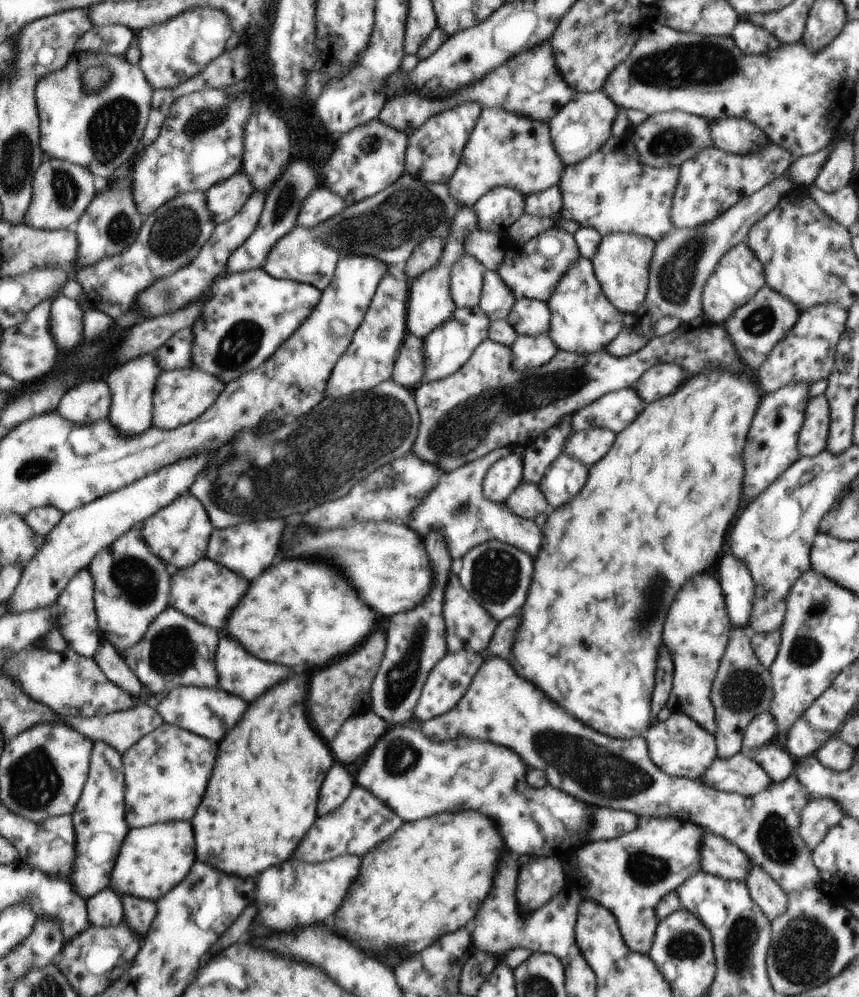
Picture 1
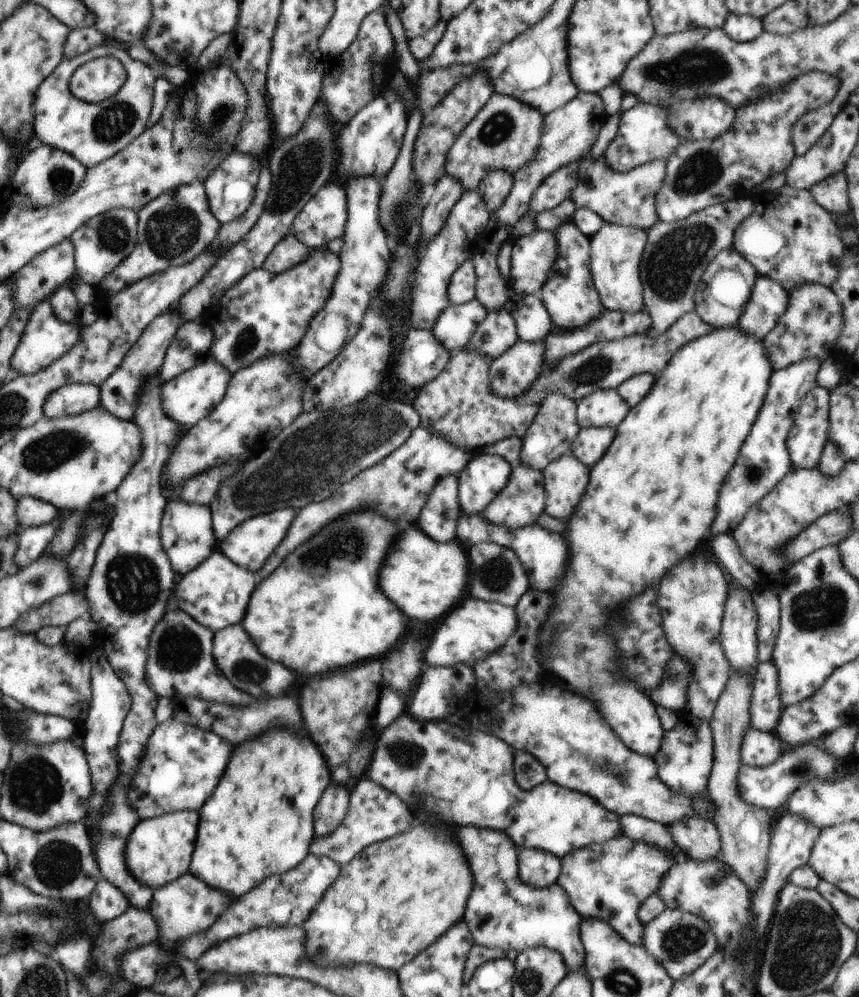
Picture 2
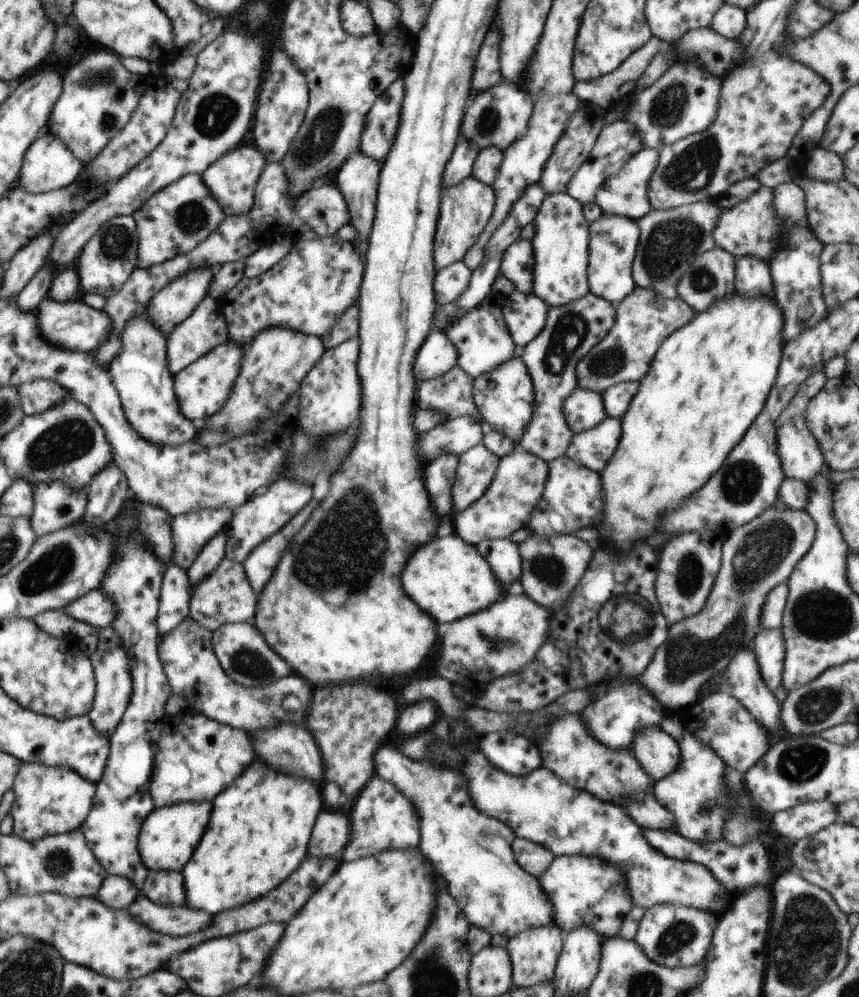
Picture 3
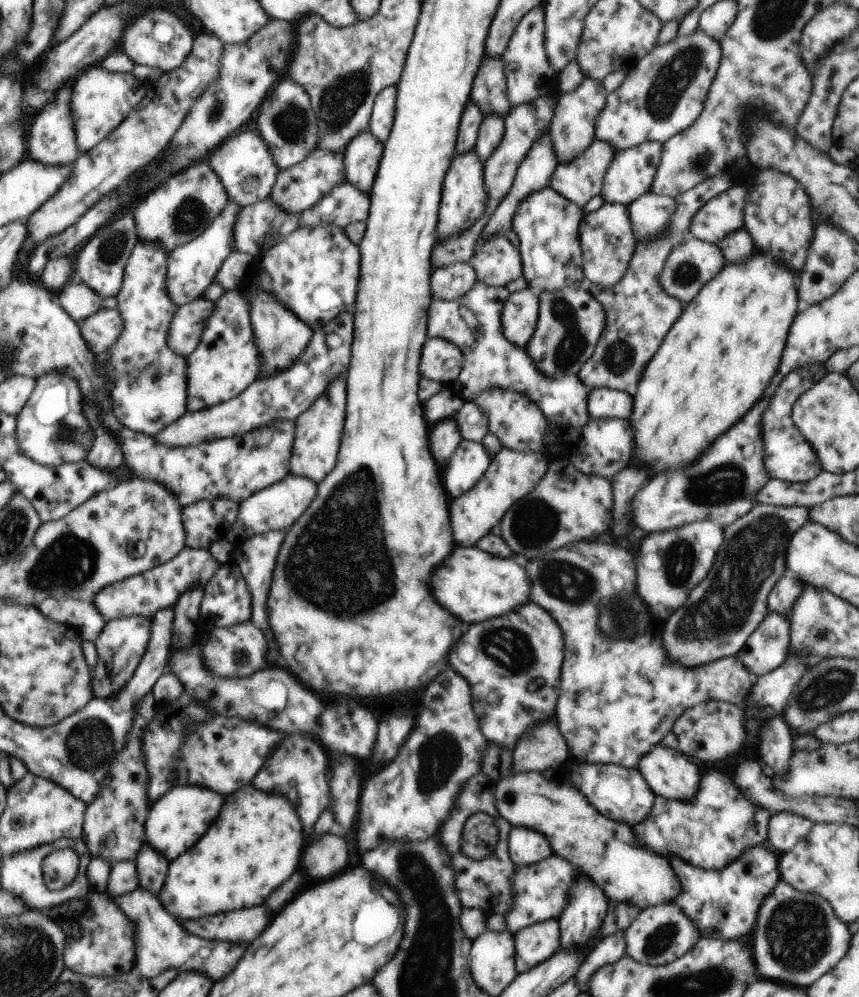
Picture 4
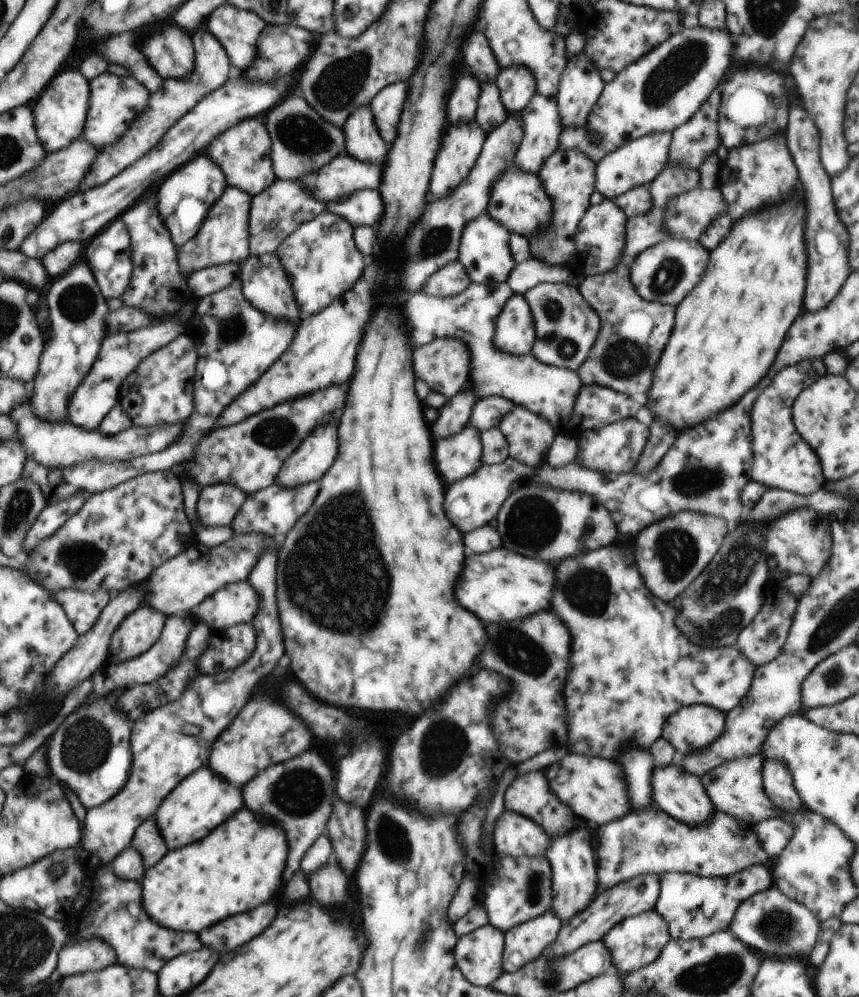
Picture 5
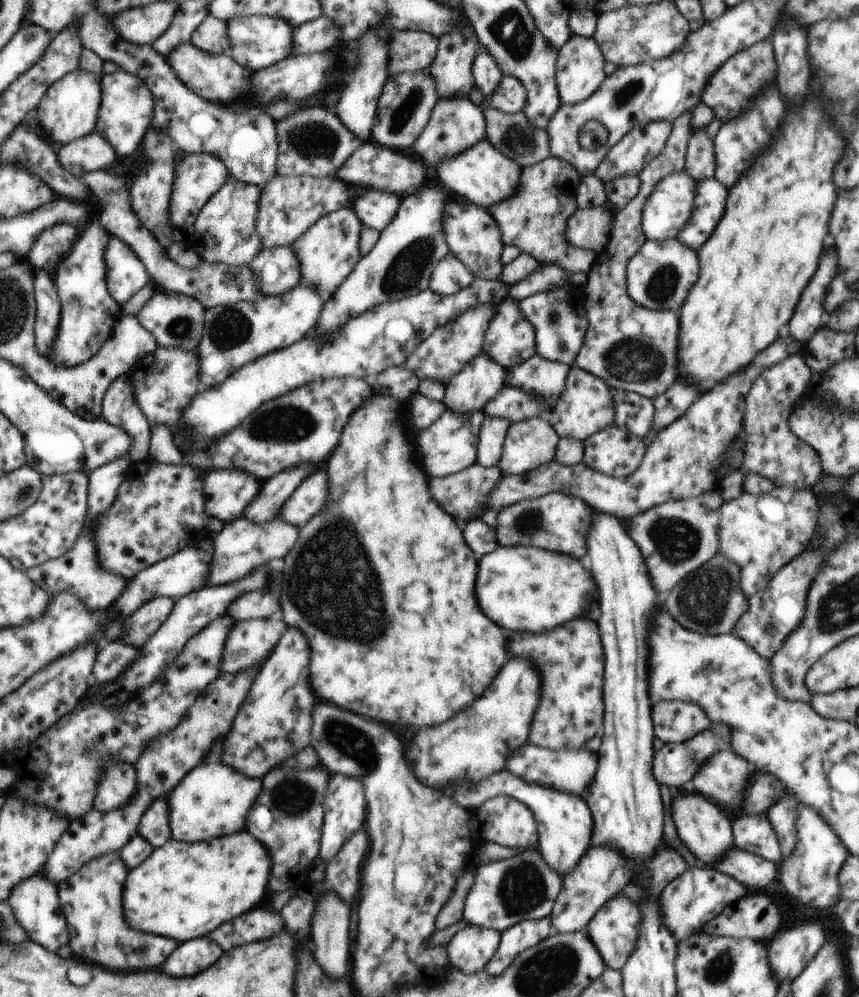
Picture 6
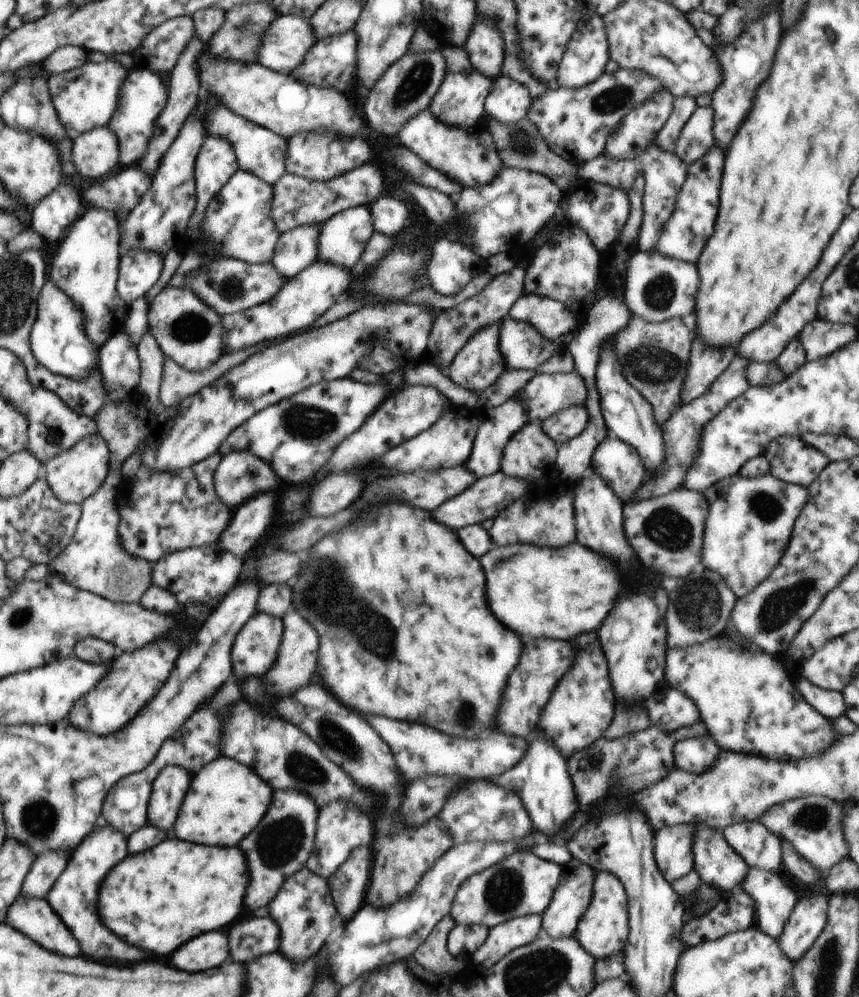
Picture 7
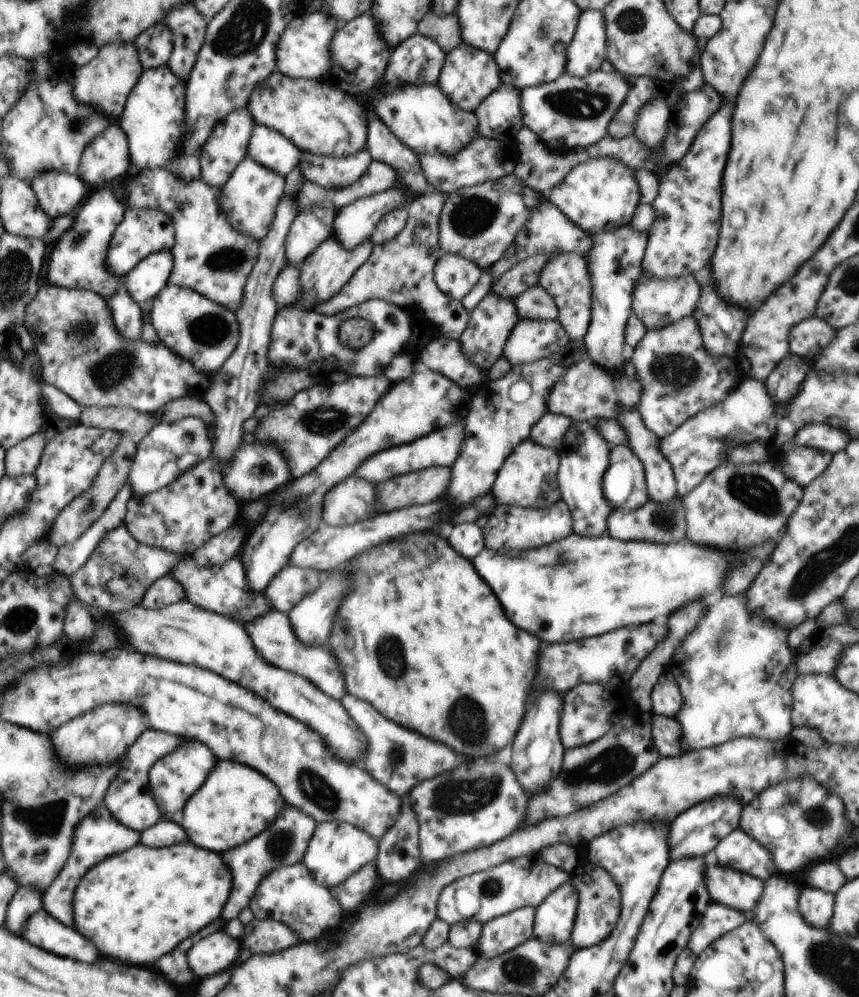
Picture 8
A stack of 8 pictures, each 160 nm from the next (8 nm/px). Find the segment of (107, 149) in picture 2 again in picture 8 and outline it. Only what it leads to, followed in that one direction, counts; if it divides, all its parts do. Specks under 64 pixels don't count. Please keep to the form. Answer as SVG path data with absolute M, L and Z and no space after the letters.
M167 66L143 69L137 84L128 95L118 124L126 135L133 170L162 168L176 156L184 122L184 94L184 84Z

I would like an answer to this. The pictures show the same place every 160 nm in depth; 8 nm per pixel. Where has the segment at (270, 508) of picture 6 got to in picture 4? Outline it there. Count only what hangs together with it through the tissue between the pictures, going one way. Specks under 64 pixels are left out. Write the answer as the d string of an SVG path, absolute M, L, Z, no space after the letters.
M344 378L336 380L308 412L304 412L296 420L293 440L293 453L290 457L290 473L296 476L306 477L319 483L332 472L338 456L338 446L342 438L342 428L344 428L344 416L346 416L346 382Z

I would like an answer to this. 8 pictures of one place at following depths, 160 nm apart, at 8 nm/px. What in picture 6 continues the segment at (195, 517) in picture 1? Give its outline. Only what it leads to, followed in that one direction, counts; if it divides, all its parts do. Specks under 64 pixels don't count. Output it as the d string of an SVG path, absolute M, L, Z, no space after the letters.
M210 470L204 480L206 512L216 523L226 524L240 518L261 486L256 477L242 470Z

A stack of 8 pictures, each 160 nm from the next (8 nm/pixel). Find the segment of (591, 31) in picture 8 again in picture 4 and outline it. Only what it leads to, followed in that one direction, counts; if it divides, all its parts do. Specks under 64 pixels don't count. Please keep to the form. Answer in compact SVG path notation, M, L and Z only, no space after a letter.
M585 77L573 93L558 93L557 107L551 120L549 138L557 163L571 163L579 157L597 138L595 120L607 103L606 89L602 82Z

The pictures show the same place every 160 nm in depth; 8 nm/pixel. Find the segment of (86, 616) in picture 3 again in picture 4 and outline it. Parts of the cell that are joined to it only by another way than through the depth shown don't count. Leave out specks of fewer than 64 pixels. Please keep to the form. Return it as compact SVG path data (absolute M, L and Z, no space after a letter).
M184 547L172 560L151 568L140 576L132 576L130 580L122 580L120 584L114 584L114 592L112 592L112 586L102 588L94 596L92 604L96 610L100 610L104 620L134 616L134 614L150 618L160 608L175 606L184 590L187 591L196 585L202 585L204 588L208 579L211 579L211 576L218 571L219 566L220 564L213 559L208 550Z

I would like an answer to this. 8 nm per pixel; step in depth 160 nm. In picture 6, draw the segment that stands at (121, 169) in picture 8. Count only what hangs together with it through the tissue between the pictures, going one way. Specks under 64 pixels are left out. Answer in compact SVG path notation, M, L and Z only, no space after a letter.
M94 130L83 138L57 146L55 149L58 162L64 170L80 178L83 172L108 170L108 166L118 160L112 148L102 132Z

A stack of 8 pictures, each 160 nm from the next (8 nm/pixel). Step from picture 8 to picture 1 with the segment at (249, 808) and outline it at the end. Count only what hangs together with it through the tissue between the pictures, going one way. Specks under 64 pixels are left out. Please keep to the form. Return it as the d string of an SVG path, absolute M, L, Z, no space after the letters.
M168 822L154 826L129 829L116 858L111 872L111 884L114 892L130 894L139 899L158 900L170 892L180 880L190 872L196 854L194 854L194 832L188 822Z

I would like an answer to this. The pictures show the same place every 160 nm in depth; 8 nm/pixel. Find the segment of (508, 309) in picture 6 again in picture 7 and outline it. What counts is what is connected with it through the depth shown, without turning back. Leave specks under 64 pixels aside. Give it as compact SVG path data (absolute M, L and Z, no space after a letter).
M508 316L499 326L499 349L506 368L535 370L568 345L549 341L531 324Z

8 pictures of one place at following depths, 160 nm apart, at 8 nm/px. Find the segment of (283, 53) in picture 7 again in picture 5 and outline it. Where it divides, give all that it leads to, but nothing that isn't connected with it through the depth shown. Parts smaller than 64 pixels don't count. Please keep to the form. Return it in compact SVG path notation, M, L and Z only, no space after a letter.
M222 3L204 20L207 28L230 56L232 66L244 70L256 56L258 34L264 30L264 20L255 12Z

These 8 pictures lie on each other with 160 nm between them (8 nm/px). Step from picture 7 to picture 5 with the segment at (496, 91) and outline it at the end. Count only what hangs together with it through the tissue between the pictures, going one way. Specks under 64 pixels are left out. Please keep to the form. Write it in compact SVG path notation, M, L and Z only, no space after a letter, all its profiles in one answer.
M526 65L508 66L496 78L502 104L508 114L524 110L534 96L536 79Z

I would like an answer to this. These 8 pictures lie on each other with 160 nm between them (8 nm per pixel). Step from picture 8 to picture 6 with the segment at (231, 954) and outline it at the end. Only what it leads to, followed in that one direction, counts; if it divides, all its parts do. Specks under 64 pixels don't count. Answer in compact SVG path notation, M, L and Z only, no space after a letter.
M208 936L188 940L180 944L180 948L172 952L172 956L168 956L168 960L162 966L162 972L168 972L170 976L194 976L196 972L210 968L220 956L220 946L212 942Z

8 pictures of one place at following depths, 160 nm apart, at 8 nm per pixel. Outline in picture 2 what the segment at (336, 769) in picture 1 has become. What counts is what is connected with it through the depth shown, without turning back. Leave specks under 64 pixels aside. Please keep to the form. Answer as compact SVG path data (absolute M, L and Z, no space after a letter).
M330 784L314 812L314 828L316 836L330 834L344 820L348 810L348 790L340 784Z

